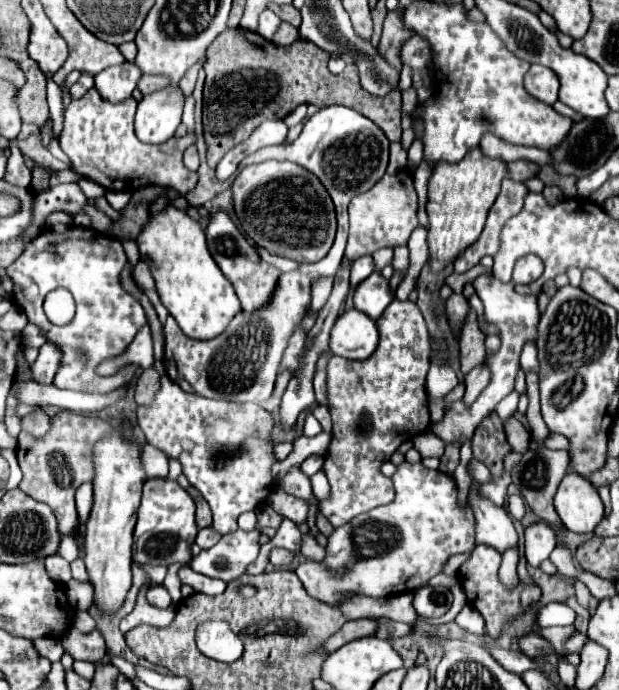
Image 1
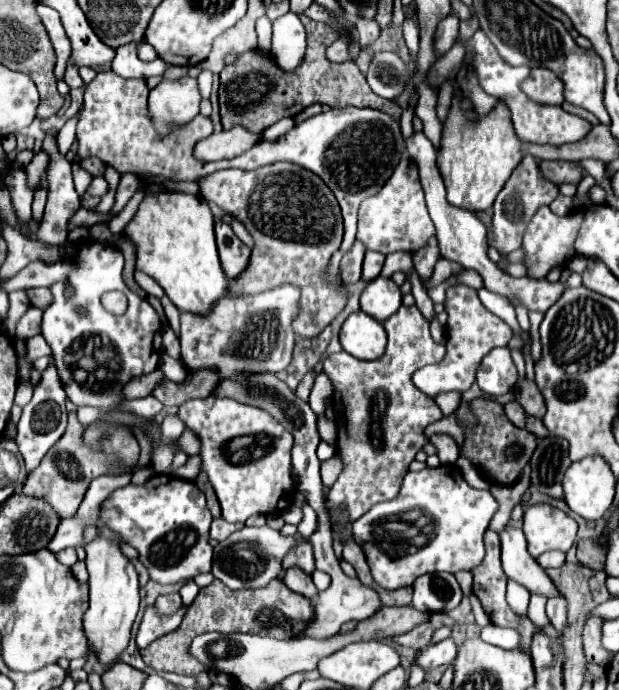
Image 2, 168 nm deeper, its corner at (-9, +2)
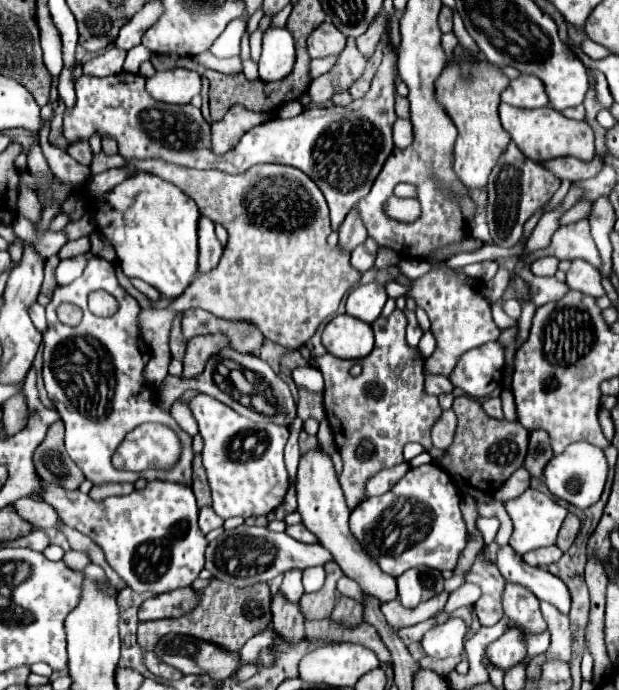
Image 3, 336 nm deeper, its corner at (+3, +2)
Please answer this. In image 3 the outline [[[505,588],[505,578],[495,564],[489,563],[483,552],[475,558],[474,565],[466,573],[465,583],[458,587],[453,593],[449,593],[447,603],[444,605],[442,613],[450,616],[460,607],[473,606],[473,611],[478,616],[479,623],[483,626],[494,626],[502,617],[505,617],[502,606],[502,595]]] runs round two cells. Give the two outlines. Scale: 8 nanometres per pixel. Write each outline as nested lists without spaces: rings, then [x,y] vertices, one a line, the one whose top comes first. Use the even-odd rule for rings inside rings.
[[[483,552],[475,558],[474,565],[466,573],[465,581],[474,583],[482,590],[482,596],[473,605],[473,611],[482,627],[494,626],[505,617],[502,606],[505,578],[495,564],[487,561]]]
[[[465,581],[461,587],[458,587],[453,593],[449,593],[449,598],[446,600],[447,603],[444,605],[441,612],[450,616],[460,607],[473,606],[478,598],[482,596],[481,593],[482,590],[480,590],[479,586]]]

